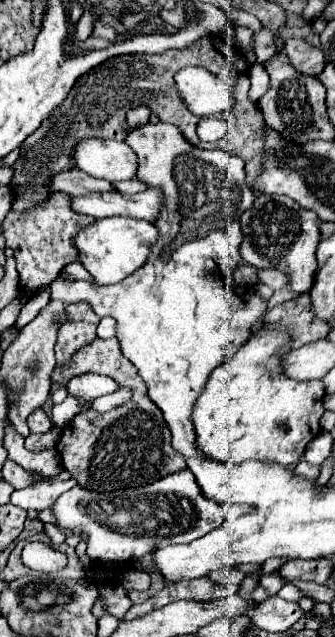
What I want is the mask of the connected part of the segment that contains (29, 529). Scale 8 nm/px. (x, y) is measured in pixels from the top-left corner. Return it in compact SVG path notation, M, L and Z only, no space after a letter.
M26 518L26 522L24 522L24 530L22 530L22 534L20 534L20 538L18 540L22 540L22 538L30 538L30 536L34 536L34 534L38 534L38 532L44 532L44 524L40 522L40 520L30 520L30 518Z

